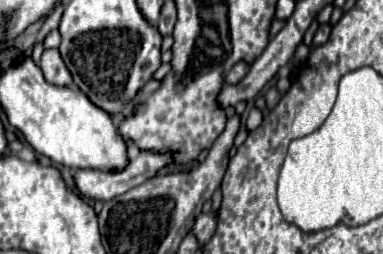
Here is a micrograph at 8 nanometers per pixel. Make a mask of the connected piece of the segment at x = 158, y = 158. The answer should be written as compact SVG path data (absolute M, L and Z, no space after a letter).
M140 150L128 158L122 170L76 170L74 180L80 194L92 200L112 200L128 190L140 186L142 182L160 174L166 166L174 162L174 152L150 152Z

